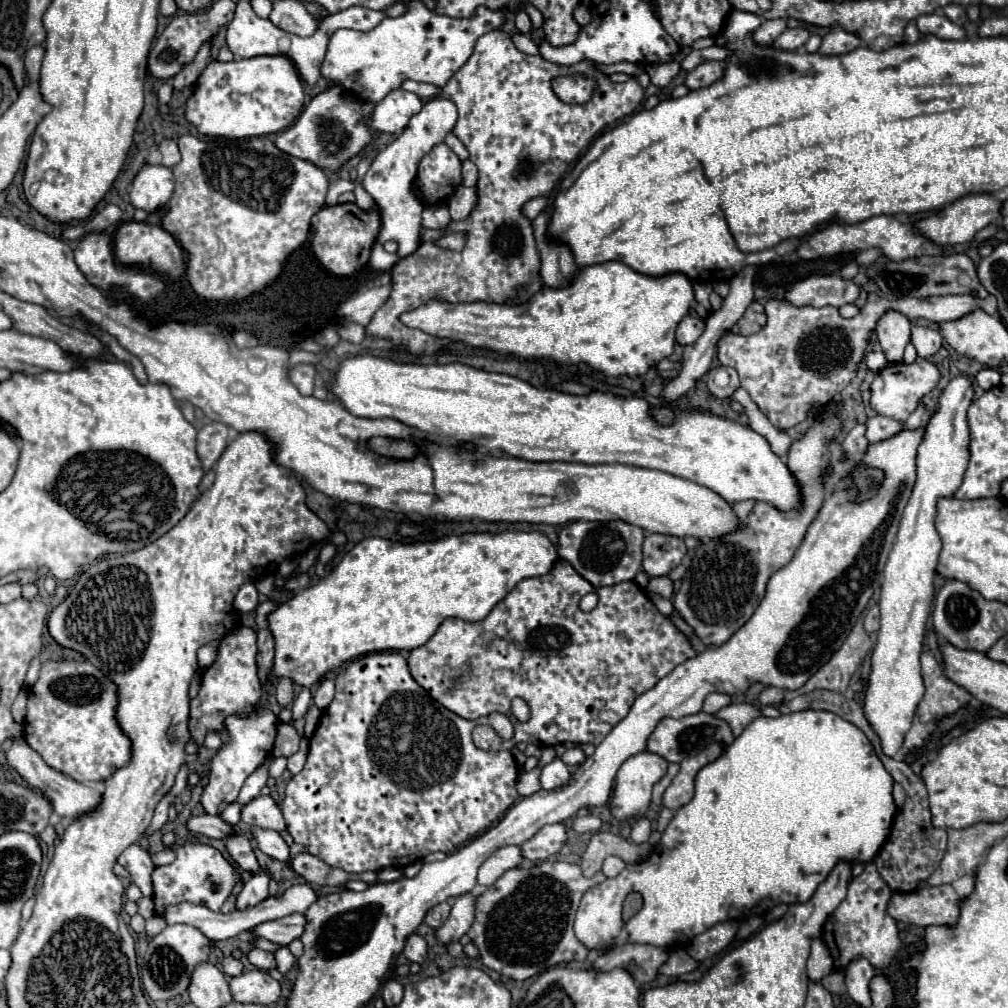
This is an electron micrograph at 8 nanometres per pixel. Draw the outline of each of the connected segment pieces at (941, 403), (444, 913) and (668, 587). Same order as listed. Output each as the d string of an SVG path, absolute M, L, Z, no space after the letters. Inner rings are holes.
M959 375L949 381L937 399L935 413L927 419L923 441L917 447L917 481L913 485L911 499L903 511L897 541L889 553L883 583L881 583L881 627L877 643L871 653L871 673L867 681L863 713L873 731L881 739L885 755L895 757L901 751L905 733L911 729L917 703L925 693L921 679L919 655L925 637L925 623L929 617L937 559L941 553L941 541L935 531L937 501L953 497L963 483L963 473L969 463L969 423L967 409L973 403L975 387L967 375Z
M449 901L435 905L433 909L429 909L429 911L427 911L427 915L425 915L425 923L427 923L427 925L431 925L433 929L441 927L441 923L449 917L449 909L451 909L451 903L449 903Z
M653 577L649 581L649 585L645 587L645 593L661 595L665 599L671 599L671 595L673 595L673 581L669 577Z

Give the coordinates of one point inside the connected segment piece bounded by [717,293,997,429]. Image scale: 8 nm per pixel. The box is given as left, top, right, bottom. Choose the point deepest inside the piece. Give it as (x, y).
(804, 356)

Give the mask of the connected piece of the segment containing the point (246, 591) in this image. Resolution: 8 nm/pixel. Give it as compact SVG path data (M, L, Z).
M253 583L241 585L233 597L233 607L239 613L247 613L247 611L253 611L257 605L259 605L259 593L257 593L255 585Z

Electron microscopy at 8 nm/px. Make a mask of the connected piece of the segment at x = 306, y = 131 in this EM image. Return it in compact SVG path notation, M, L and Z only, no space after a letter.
M333 85L329 91L323 91L313 97L313 101L303 109L297 121L277 135L275 145L293 157L313 161L321 169L337 171L349 157L357 155L373 141L375 133L367 127L371 111L373 103L347 97L343 95L341 87Z

